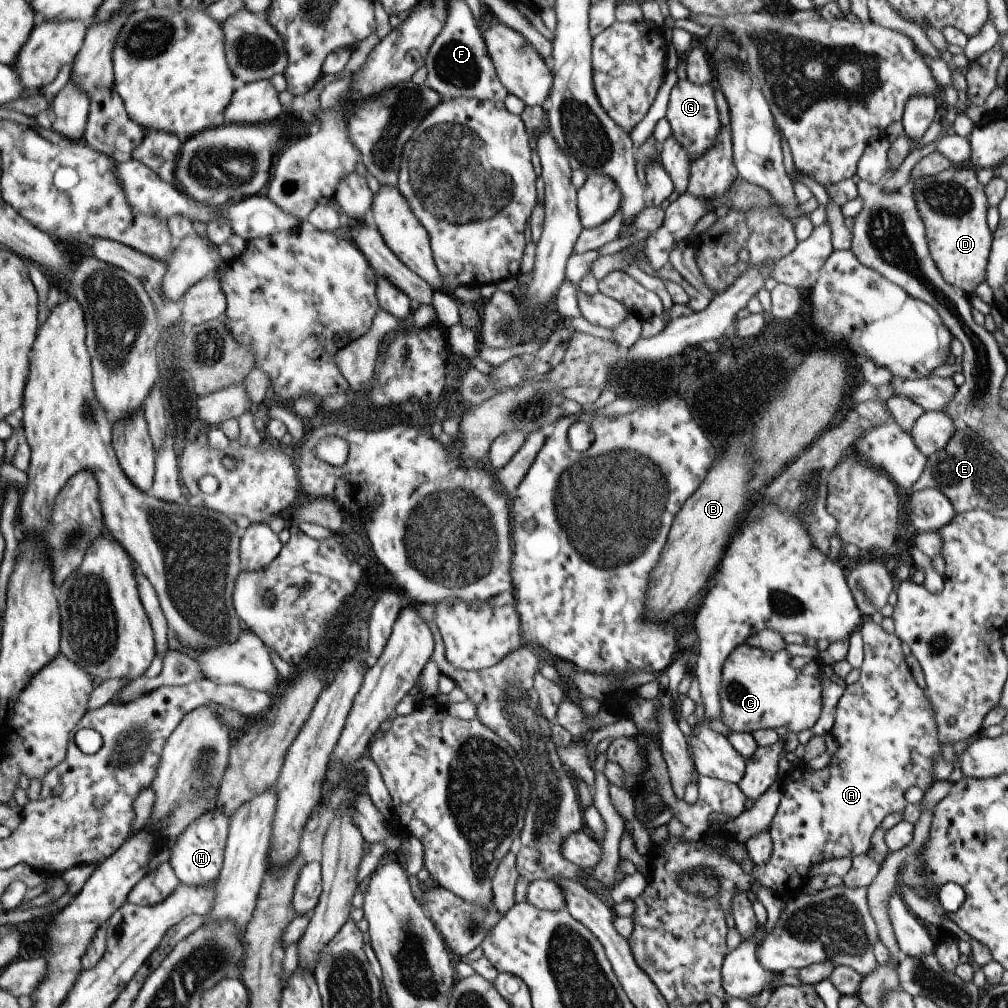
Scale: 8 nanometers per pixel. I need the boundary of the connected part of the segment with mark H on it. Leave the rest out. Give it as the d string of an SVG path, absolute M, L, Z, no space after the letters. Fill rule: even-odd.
M219 808L206 812L191 823L181 838L170 848L170 863L174 866L177 876L183 883L202 887L219 878L222 870L222 860L225 856L226 836L229 834L229 817Z

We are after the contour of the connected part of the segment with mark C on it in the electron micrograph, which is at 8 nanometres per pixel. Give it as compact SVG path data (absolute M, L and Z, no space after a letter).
M741 643L727 655L720 670L718 697L721 722L731 732L738 733L779 726L795 733L811 728L822 709L818 662L813 657L791 656L785 649L772 653Z

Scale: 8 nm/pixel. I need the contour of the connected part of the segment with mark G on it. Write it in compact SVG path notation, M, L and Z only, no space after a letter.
M685 78L677 80L669 93L664 117L670 124L671 135L685 149L690 162L695 157L702 155L712 145L721 126L713 91L710 83L708 85L696 85Z

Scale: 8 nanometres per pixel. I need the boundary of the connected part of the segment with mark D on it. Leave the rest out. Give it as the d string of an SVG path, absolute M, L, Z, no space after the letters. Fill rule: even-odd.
M949 166L936 175L923 176L913 183L912 197L924 226L929 256L937 267L939 274L947 284L963 291L965 296L972 295L977 284L985 280L988 254L992 241L992 235L985 223L988 202L984 193L984 186L976 179L975 170Z

